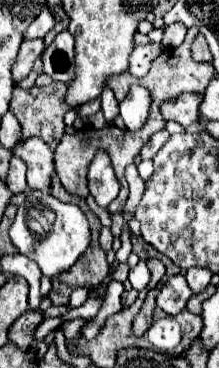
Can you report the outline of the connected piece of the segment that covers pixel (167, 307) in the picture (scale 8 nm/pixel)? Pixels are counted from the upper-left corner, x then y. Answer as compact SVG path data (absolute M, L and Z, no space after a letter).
M175 274L169 278L169 282L161 288L157 296L157 306L163 308L167 314L179 314L185 306L187 300L191 298L191 288L187 288L187 280L183 274Z

